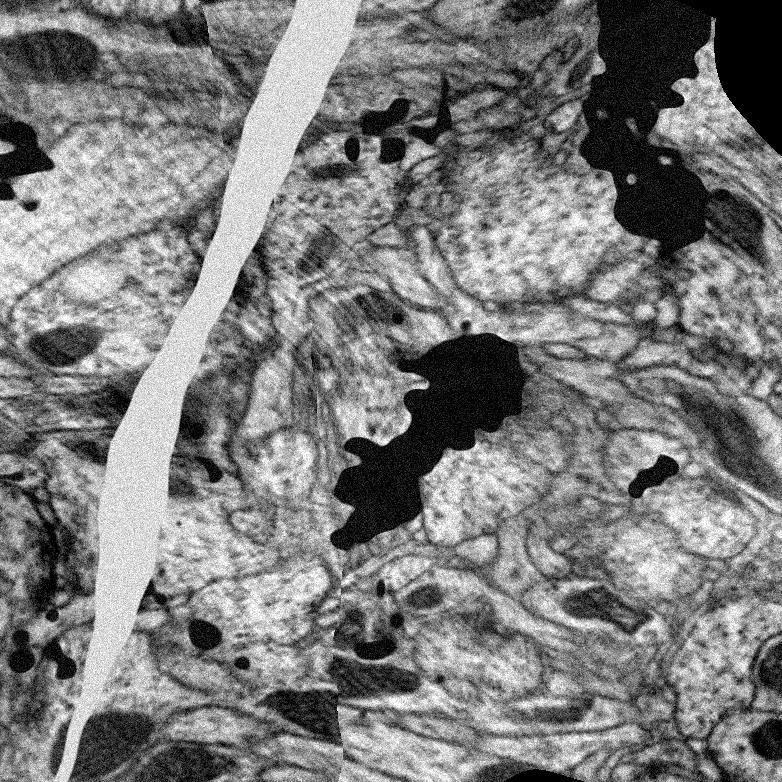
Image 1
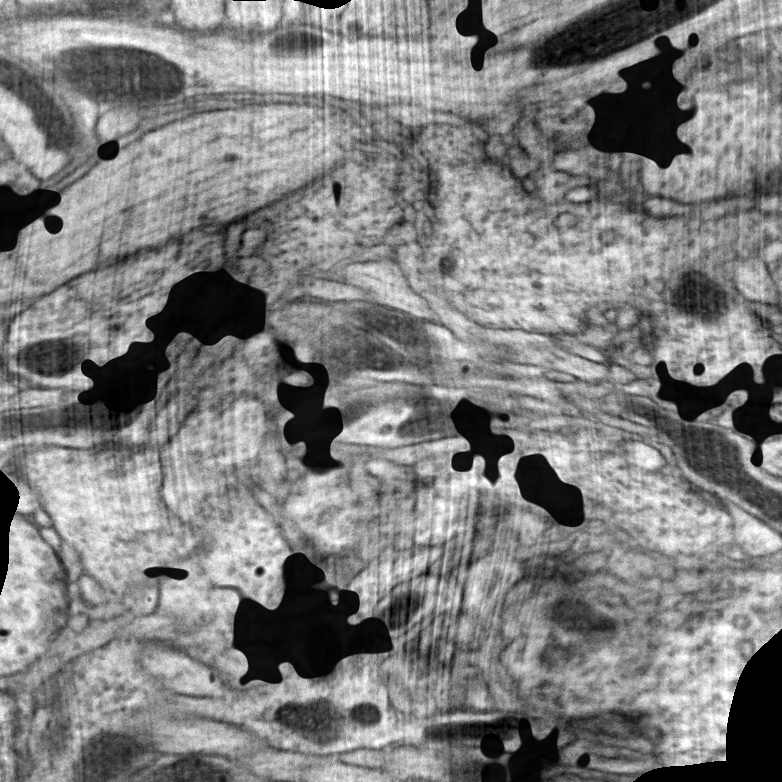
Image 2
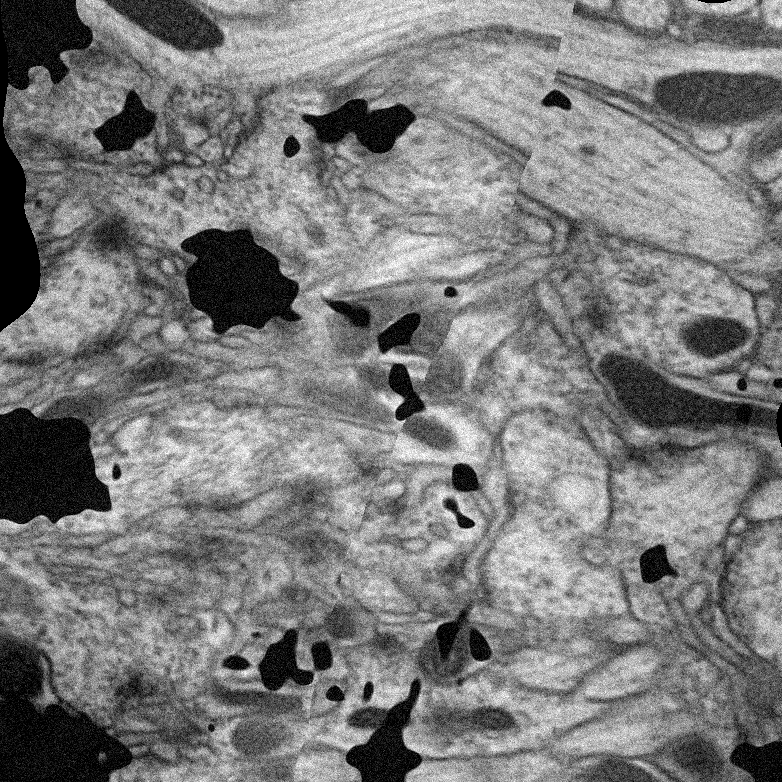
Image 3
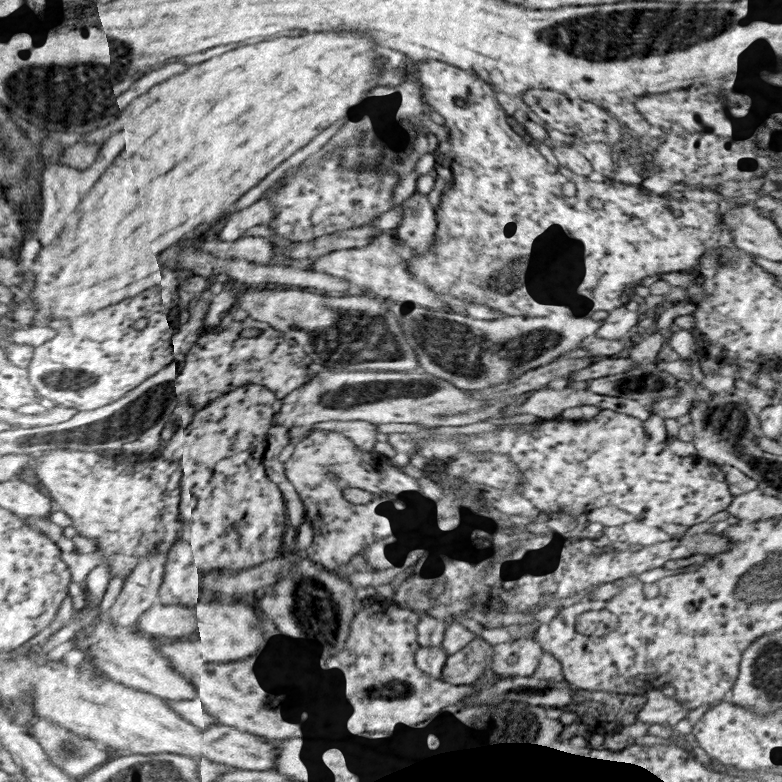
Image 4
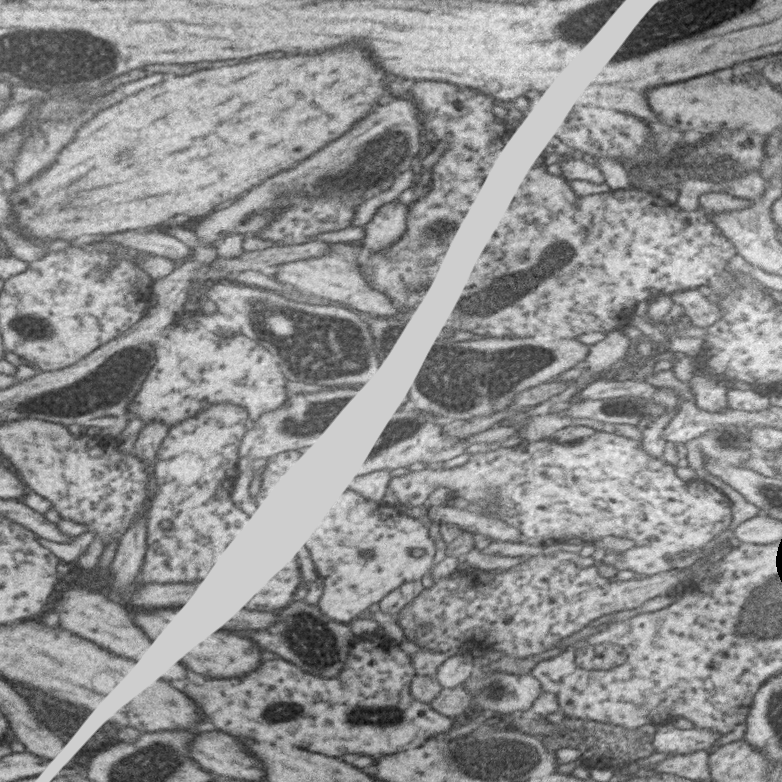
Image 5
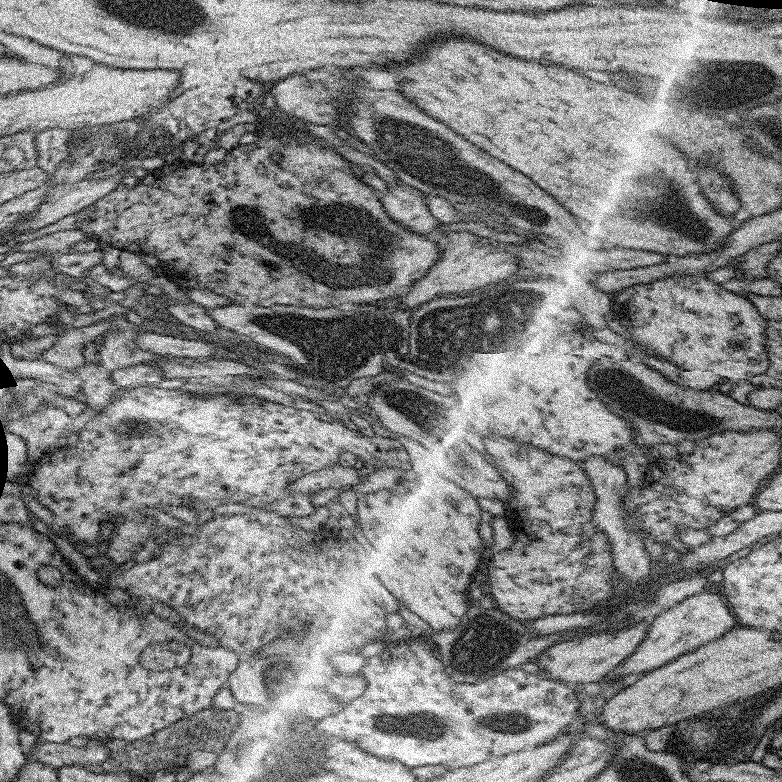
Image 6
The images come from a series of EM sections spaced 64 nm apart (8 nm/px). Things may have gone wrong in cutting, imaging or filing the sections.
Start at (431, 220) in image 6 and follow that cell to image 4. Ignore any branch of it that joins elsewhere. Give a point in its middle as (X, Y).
(416, 233)

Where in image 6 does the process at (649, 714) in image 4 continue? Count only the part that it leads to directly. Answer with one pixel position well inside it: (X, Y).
(57, 755)

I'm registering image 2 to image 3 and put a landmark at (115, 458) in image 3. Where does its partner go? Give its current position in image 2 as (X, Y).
(657, 476)

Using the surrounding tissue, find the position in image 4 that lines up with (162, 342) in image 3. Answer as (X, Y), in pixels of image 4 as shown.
(655, 357)

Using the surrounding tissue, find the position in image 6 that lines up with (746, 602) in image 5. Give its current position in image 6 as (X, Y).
(19, 600)

